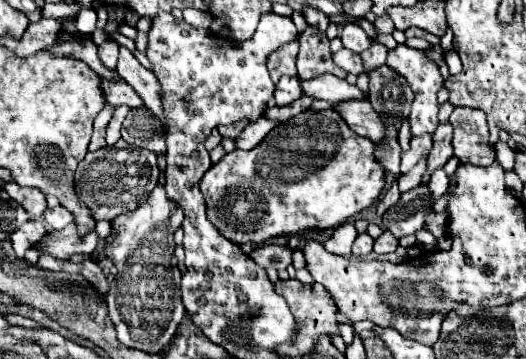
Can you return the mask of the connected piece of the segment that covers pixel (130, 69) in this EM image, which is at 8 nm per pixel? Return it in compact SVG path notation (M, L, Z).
M120 48L116 70L124 78L124 82L128 82L142 96L144 106L150 108L166 126L166 116L162 108L162 90L158 86L158 80L154 78L154 72L146 70L128 48Z

